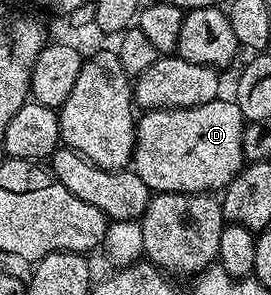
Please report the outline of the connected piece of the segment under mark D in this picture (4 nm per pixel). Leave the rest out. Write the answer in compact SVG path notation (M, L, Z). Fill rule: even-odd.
M218 99L211 103L203 103L196 105L190 109L151 109L142 112L136 118L137 122L137 138L135 139L135 147L133 148L133 159L131 168L134 173L139 175L139 179L143 179L143 183L147 183L147 187L153 193L213 193L214 191L223 191L231 183L231 179L235 179L235 175L239 175L239 171L245 168L247 162L243 155L243 131L247 124L245 116L239 111L236 100Z

